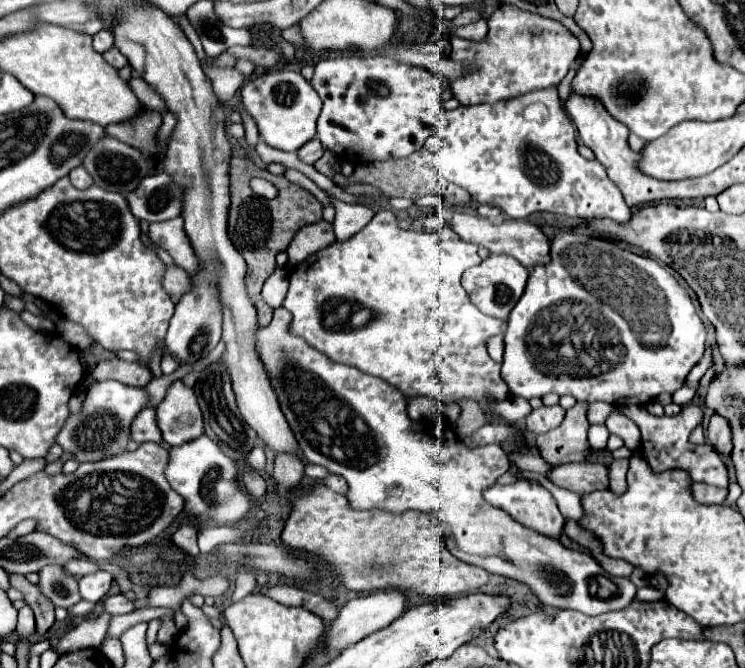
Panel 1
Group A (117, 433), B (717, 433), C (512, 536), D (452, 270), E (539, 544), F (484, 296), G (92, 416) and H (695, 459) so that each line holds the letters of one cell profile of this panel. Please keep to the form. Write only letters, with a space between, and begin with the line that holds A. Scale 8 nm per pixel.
A G
B
C E
D
F
H

